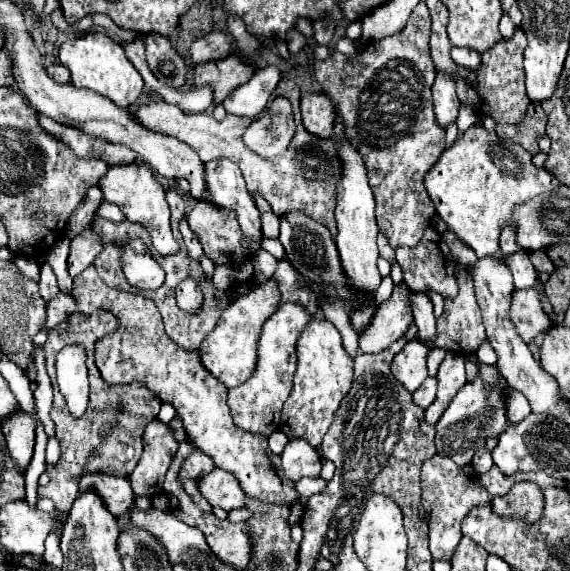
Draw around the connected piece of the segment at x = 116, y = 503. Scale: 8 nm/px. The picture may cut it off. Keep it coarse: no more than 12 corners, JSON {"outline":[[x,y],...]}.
{"outline":[[104,473],[80,477],[80,491],[94,487],[110,513],[124,517],[134,509],[126,477]]}

